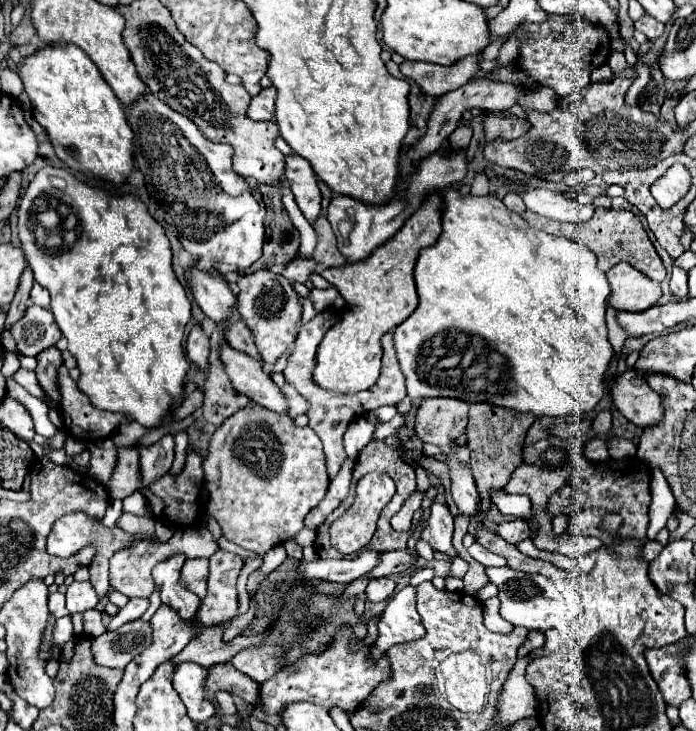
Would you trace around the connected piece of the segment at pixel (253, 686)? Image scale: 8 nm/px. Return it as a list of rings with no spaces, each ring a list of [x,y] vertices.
[[[226,663],[226,665],[214,665],[210,667],[210,679],[206,681],[206,693],[212,699],[212,703],[218,707],[214,693],[218,689],[224,689],[232,695],[238,695],[240,699],[244,699],[250,705],[258,705],[260,703],[260,685],[250,679],[248,675],[240,673],[234,665]]]

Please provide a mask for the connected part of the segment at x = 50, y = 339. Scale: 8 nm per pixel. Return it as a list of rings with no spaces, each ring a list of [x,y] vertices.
[[[38,305],[28,307],[26,315],[10,329],[10,333],[18,343],[18,351],[28,357],[36,357],[40,351],[56,345],[62,337],[52,311]]]

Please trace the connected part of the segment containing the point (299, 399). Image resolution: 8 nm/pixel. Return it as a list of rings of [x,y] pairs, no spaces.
[[[286,383],[281,387],[281,389],[288,401],[289,406],[288,413],[286,413],[286,415],[292,417],[292,419],[295,419],[298,415],[304,414],[308,410],[309,404],[294,387]]]

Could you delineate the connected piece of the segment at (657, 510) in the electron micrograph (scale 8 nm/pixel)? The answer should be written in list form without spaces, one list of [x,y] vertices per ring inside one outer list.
[[[652,469],[652,503],[650,503],[650,525],[648,525],[648,539],[654,541],[660,529],[666,525],[668,517],[672,515],[676,501],[668,487],[666,477],[660,469]]]

